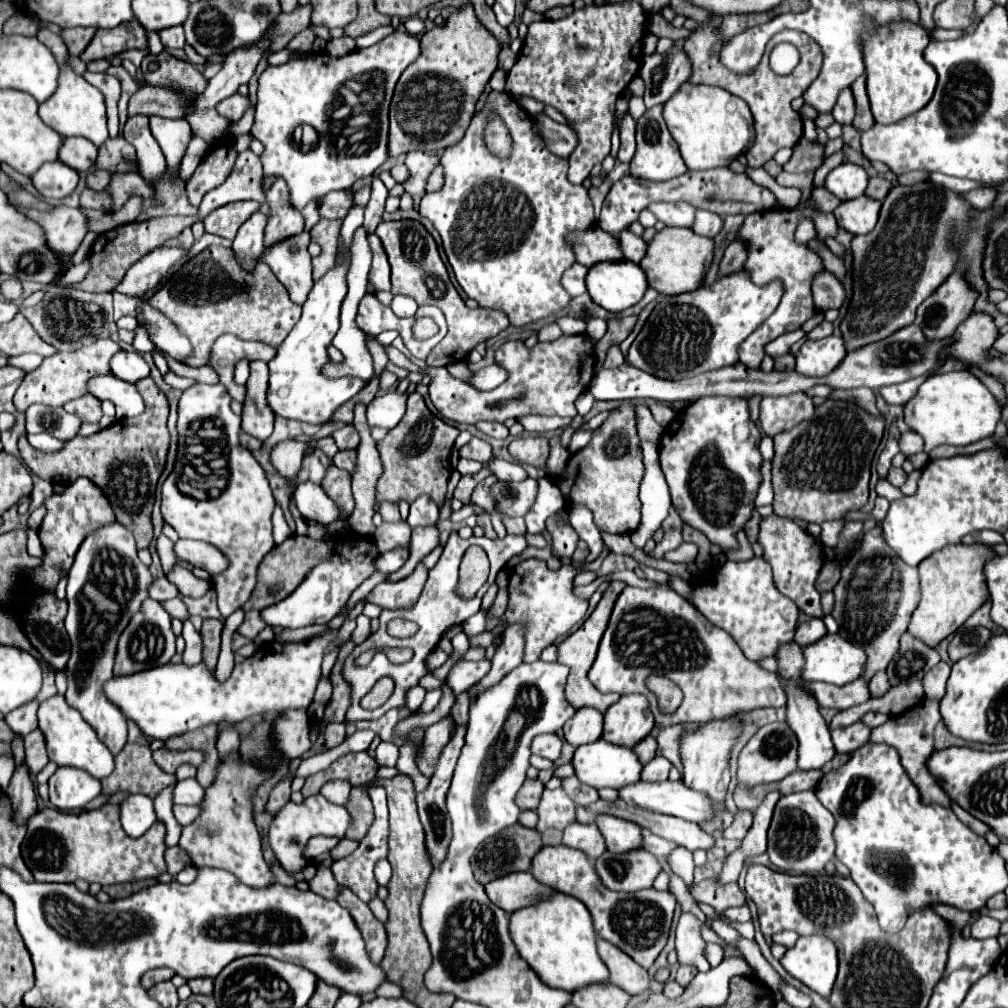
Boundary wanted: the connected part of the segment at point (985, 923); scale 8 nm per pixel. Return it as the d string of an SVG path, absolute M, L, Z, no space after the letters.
M980 916L980 918L972 924L972 936L974 936L974 938L990 938L990 936L998 934L998 926L1000 926L998 920L994 920L994 918L990 918L990 916Z

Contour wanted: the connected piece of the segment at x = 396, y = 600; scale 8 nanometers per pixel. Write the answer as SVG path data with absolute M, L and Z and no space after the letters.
M422 562L416 564L414 572L400 582L382 582L368 596L368 602L374 602L382 608L408 608L420 596L420 590L426 582L426 566Z

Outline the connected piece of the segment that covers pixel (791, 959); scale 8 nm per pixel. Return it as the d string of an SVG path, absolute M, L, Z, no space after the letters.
M820 934L800 936L780 958L780 964L820 996L830 996L838 972L836 946L830 938Z

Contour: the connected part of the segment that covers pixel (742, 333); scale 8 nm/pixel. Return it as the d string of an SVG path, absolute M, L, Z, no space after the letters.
M742 270L694 292L664 296L632 342L628 364L658 378L684 378L732 366L738 362L738 346L776 310L782 292L780 282L754 286Z

